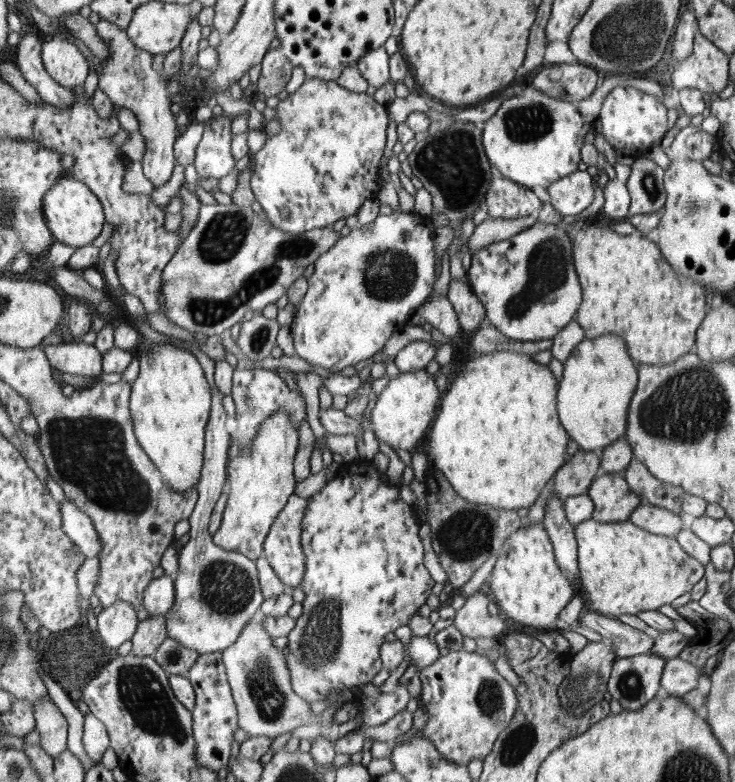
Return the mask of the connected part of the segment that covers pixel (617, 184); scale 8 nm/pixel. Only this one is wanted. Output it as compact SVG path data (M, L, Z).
M619 162L614 167L616 177L613 180L609 180L603 187L605 198L603 208L606 216L623 221L629 216L629 206L631 203L631 196L626 186L631 168Z

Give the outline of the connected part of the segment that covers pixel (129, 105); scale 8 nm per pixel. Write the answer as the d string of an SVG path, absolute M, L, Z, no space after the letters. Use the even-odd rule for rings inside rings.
M100 20L96 22L95 30L100 38L106 40L110 55L102 63L102 74L99 76L99 88L102 89L116 108L131 110L140 121L138 132L144 136L144 155L142 168L144 176L152 182L155 188L166 184L172 176L176 165L173 145L177 140L176 115L172 114L168 83L172 79L165 69L152 69L152 54L136 48L130 42L127 32L116 28L116 24Z

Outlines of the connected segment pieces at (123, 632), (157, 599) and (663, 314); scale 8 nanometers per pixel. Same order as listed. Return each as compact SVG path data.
M122 600L102 609L97 616L97 634L105 648L118 649L134 637L139 624L137 611L129 602Z
M162 575L152 579L143 594L142 606L153 617L166 614L175 601L174 577Z
M588 227L587 229L581 229L575 233L573 239L573 261L580 284L582 285L582 302L574 319L578 321L578 324L584 329L586 339L601 337L608 333L617 334L623 338L627 346L627 353L637 365L667 365L668 363L673 363L675 360L678 360L683 354L692 352L696 340L696 331L706 314L707 291L704 291L706 289L702 285L690 280L686 275L675 273L674 267L663 257L662 251L656 243L650 241L642 234L632 233L622 235L616 233L609 227Z

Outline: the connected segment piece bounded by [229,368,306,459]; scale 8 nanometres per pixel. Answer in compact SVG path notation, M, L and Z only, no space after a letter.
M243 369L233 371L233 385L231 390L236 408L236 420L238 422L238 440L235 446L229 449L229 458L231 459L241 449L236 445L248 446L252 437L257 433L258 427L261 426L271 414L277 413L278 409L290 408L287 413L292 415L293 425L299 430L300 422L306 418L306 407L304 398L292 391L278 376L276 371L270 369Z

